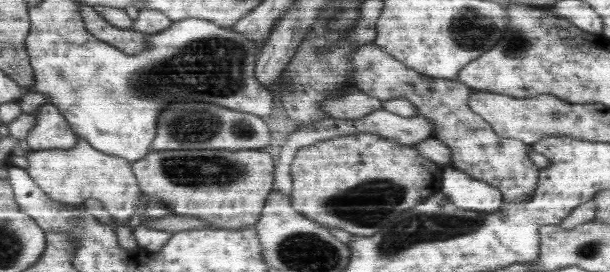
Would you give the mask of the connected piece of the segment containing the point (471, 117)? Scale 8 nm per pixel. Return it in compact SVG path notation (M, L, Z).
M367 44L360 47L358 52L351 57L354 69L351 70L351 80L353 86L381 102L387 102L398 98L404 98L410 105L417 107L418 115L429 119L433 123L433 138L445 143L449 147L450 162L447 166L463 170L471 177L478 178L479 181L487 182L489 185L502 190L505 201L523 203L529 201L535 193L539 181L538 169L529 158L529 148L531 145L517 138L506 138L495 133L493 126L478 113L470 108L470 98L475 91L469 86L464 85L459 80L446 80L438 77L429 77L419 73L417 70L410 69L409 66L391 57L385 51L374 44Z

